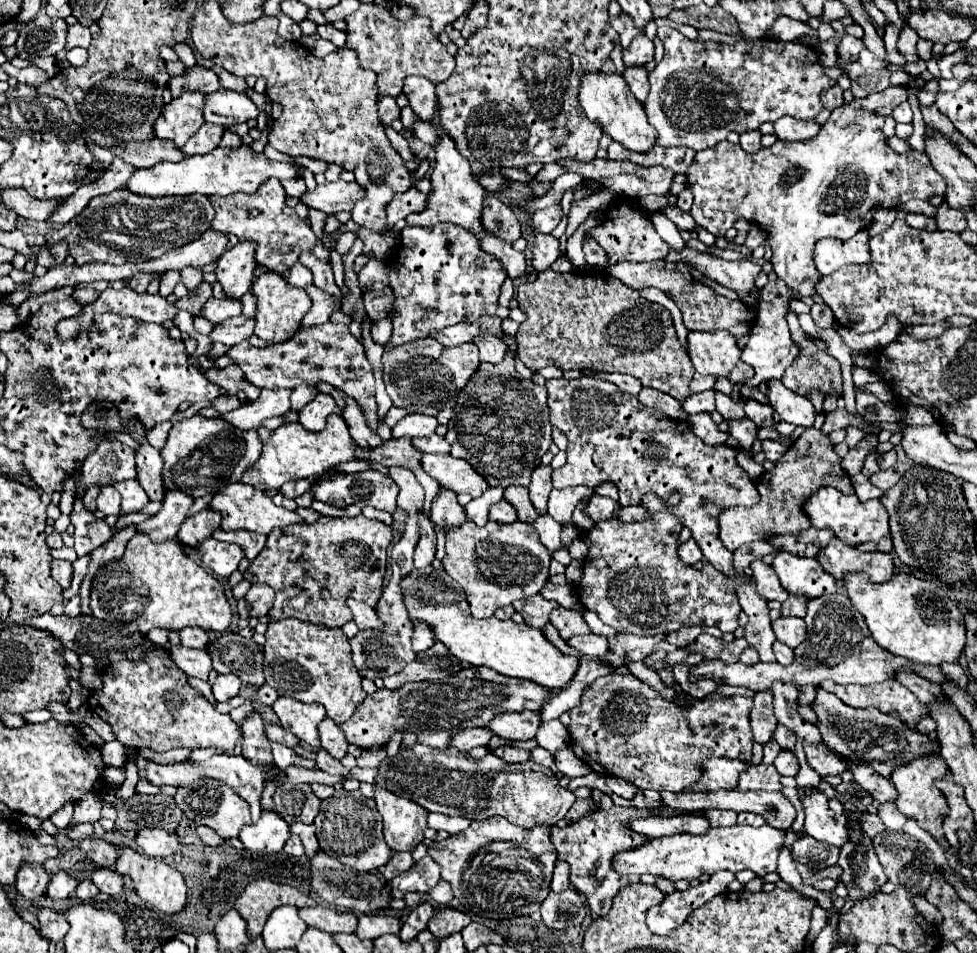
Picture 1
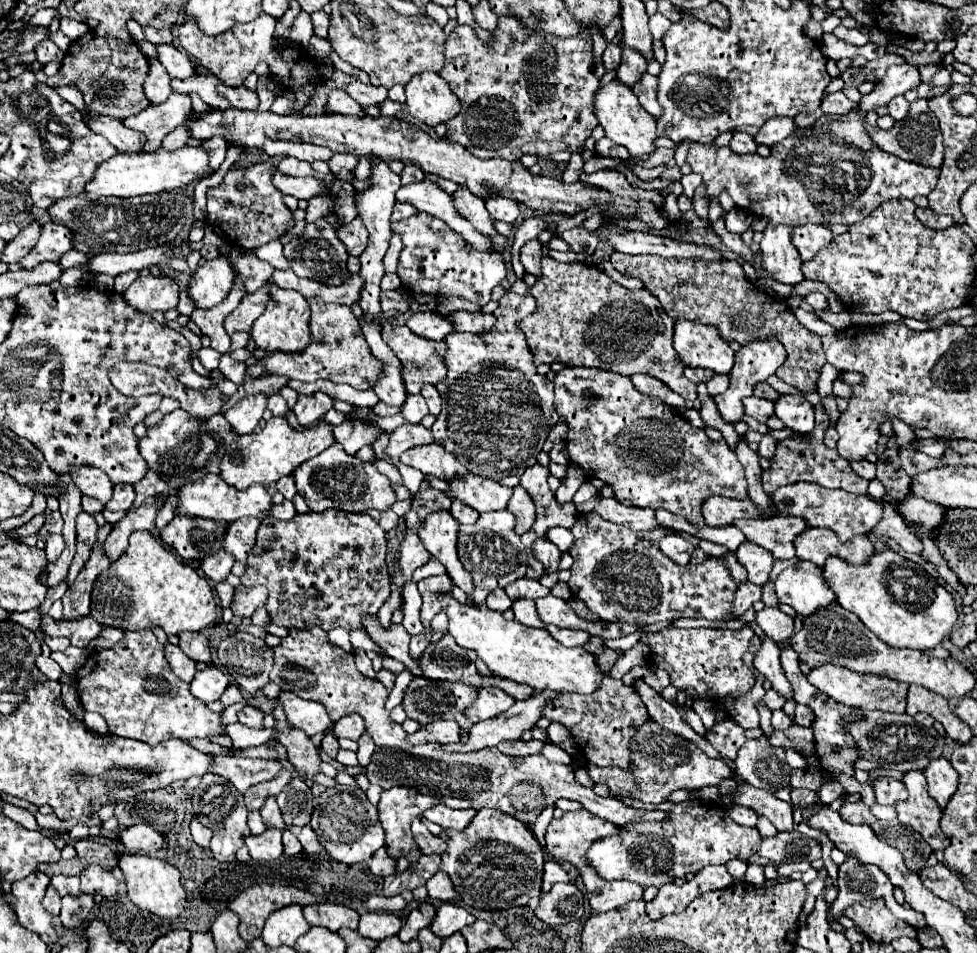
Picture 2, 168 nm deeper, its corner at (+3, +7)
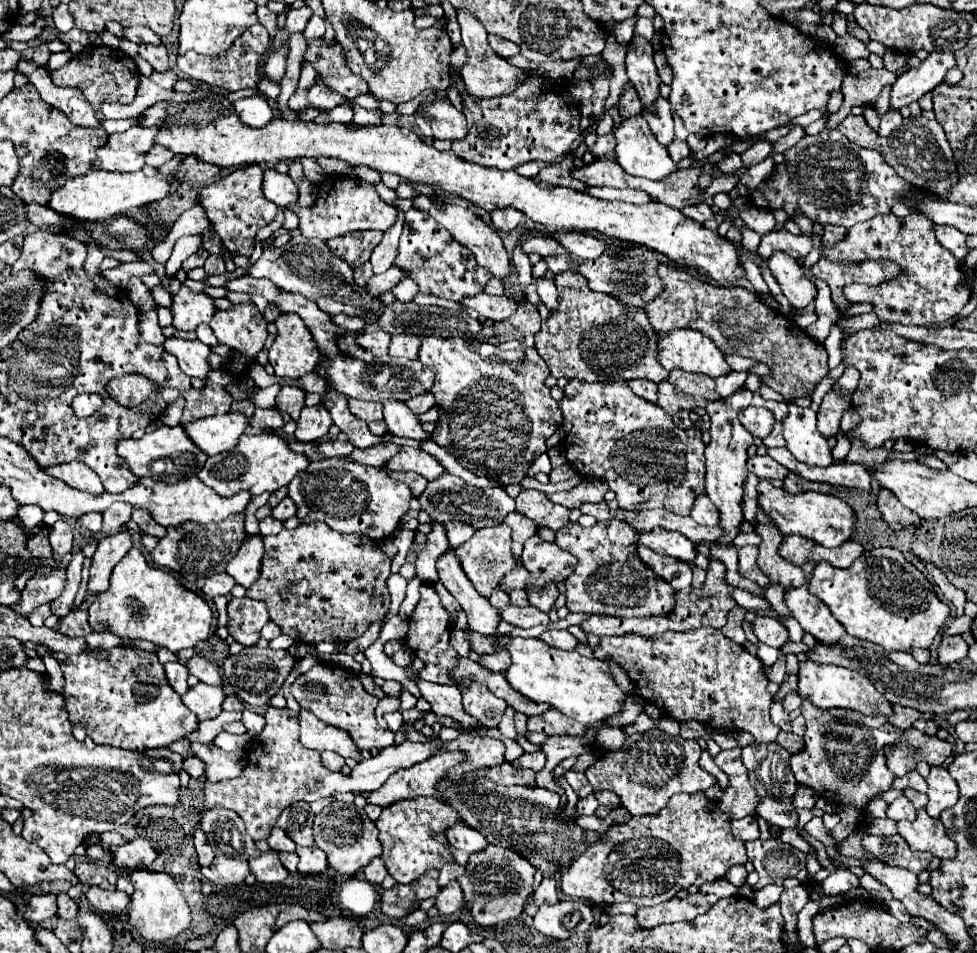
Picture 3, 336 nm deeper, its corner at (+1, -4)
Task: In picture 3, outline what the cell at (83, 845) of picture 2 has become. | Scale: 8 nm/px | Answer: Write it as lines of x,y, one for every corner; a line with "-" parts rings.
80,861
80,863
76,863
74,873
88,887
94,885
94,887
102,887
102,889
108,889
108,891
116,889
118,875
110,867
106,867
106,865
92,863
92,861

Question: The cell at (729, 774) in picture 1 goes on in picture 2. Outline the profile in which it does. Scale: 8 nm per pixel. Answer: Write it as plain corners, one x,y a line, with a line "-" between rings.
646,722
638,730
638,742
632,744
632,770
620,768
598,768
588,764
586,770
594,782
606,784
610,796
636,796
646,804
660,804
676,790
696,790
702,786
720,786
722,780
732,778
730,766
722,758
710,758
692,742
674,736
654,722

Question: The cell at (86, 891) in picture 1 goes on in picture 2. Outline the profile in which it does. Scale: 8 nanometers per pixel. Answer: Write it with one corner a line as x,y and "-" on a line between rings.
80,894
76,898
72,896
64,896
62,898
62,912
60,912
60,920
66,928
76,928
82,926
82,922
86,920
88,912
94,906
94,896
92,894

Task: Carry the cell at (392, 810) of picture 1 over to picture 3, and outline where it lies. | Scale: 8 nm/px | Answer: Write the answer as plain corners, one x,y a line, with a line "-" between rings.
418,797
398,801
382,809
382,815
376,819
378,841
382,843
382,861
388,873
396,879
396,883
412,883
428,869
442,869
446,863
454,863
454,855
448,845
442,845
430,837
432,831
444,833
456,823
456,813
448,809
436,797

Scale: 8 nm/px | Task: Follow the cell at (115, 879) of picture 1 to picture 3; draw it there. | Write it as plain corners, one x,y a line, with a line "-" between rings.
88,887
86,897
98,913
108,913
108,915
122,913
130,903
130,897
126,893
122,893
122,891
104,891
100,887

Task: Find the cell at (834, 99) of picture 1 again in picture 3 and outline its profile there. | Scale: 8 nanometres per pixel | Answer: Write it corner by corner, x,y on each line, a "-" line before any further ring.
848,115
838,125
838,131
846,139
850,139
852,143
878,151
884,157
884,161
888,165
892,165
904,181
908,181
910,185
914,185
922,191
936,193
936,195
946,195
950,191
950,185
958,183
958,169
956,169
954,155
950,153
950,145
948,145
948,139
944,135
944,129
942,129
942,125
938,125
936,119
926,119
926,117
908,117
908,119
904,119
902,141
900,141
898,131
896,131
896,135
880,137
872,127
868,127
868,123
864,121
862,115

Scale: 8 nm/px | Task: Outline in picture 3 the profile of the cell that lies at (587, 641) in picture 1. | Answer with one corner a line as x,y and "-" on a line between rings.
546,631
540,635
540,639
550,645
550,647
558,647
558,649
566,649
566,651
574,651
576,649
576,637
568,631

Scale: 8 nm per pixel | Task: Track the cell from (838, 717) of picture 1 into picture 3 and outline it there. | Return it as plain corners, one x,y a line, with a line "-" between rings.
914,727
904,731
898,743
890,751
886,751
888,767
896,777
914,771
916,763
920,761
928,765
944,765
950,755
952,747
948,741
942,741
936,735
920,733

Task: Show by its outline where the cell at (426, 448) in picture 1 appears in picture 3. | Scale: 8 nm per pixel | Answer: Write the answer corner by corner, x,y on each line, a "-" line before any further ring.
378,443
378,445
372,445
368,449
354,449
354,453
350,453
348,457
356,463
362,463
362,465
372,465
372,467
380,467
384,465
394,453
398,451
398,445
394,443

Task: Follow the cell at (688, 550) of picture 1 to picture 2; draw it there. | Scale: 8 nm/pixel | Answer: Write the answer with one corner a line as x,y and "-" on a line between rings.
670,534
664,540
660,540
660,550
674,560
676,564
686,566
690,562
690,556
694,552
694,546
690,542
686,542
680,534

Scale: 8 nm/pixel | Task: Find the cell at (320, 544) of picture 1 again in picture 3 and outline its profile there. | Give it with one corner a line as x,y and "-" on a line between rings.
324,523
298,525
288,531
282,529
278,535
264,537
264,559
260,579
246,591
250,599
266,603
270,619
282,629
284,635
298,643
348,643
358,639
372,623
382,621
390,609
390,593
386,579
390,575
390,559
380,549
380,543
362,539
330,529

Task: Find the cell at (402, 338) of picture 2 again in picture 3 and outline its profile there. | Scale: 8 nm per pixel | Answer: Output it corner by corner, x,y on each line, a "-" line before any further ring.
362,329
362,331
358,331
358,345
362,345
362,349
374,353
376,357
382,357
388,351
390,339
384,333
366,333

